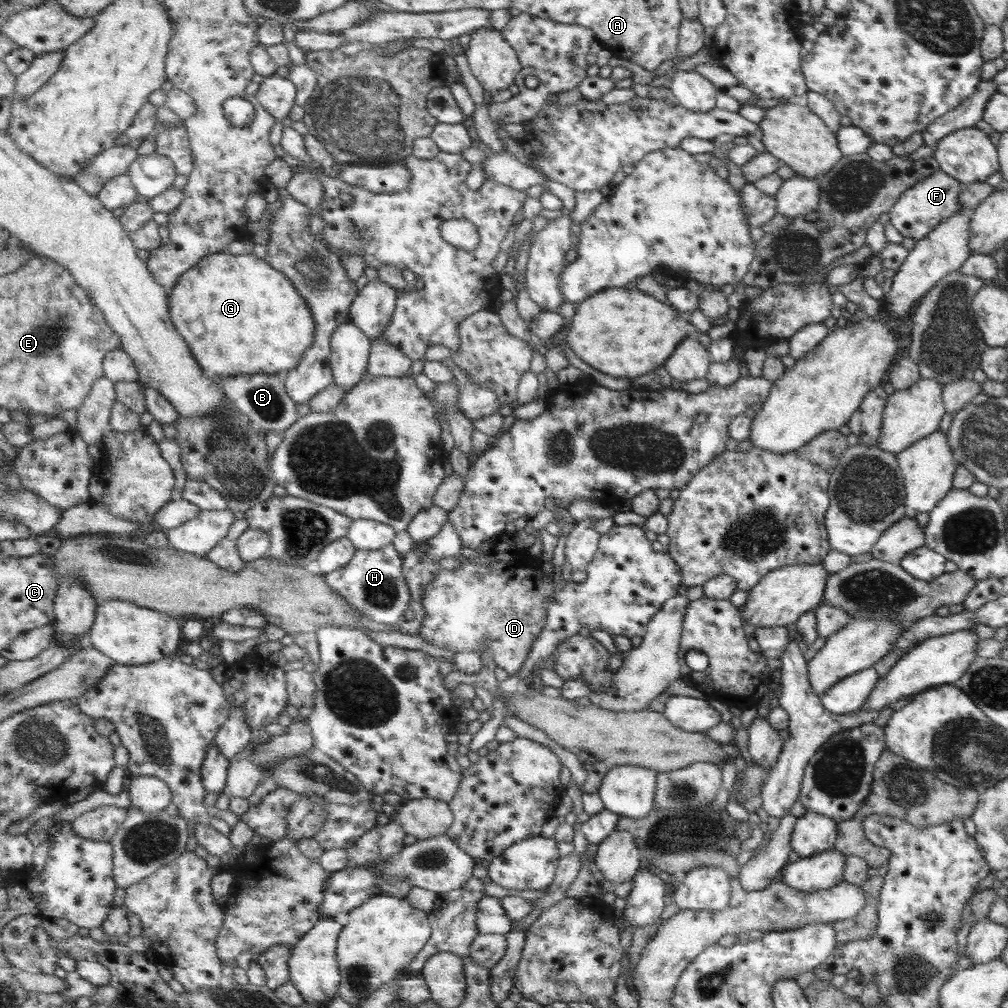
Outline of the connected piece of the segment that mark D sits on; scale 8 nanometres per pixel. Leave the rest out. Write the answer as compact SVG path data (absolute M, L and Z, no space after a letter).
M515 530L513 534L505 531L489 540L489 551L484 554L488 553L488 555L493 556L495 563L493 563L492 567L474 565L468 561L465 563L461 561L457 568L441 567L441 572L436 576L436 580L434 580L434 582L429 582L429 585L427 585L427 587L425 587L425 591L423 591L423 607L425 607L426 613L424 618L424 626L422 626L419 632L419 636L427 640L429 644L440 648L452 649L454 654L465 651L477 651L479 654L481 654L483 640L488 638L486 647L489 647L494 662L497 664L497 666L505 670L509 676L519 674L520 670L524 667L525 661L528 659L534 642L541 638L541 631L547 624L549 600L554 598L553 594L555 595L555 592L557 593L558 590L557 585L553 584L553 581L549 582L545 575L541 573L541 567L539 567L539 557L531 557L525 553L525 549L519 549L517 546L515 546L515 537L517 536L518 531L521 530Z

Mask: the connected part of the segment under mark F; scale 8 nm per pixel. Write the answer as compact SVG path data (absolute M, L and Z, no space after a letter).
M938 168L929 176L925 176L907 190L904 190L897 197L897 200L887 211L888 222L903 237L912 238L917 244L918 240L921 240L936 224L942 223L945 217L961 211L965 213L966 209L957 201L960 190L960 182Z

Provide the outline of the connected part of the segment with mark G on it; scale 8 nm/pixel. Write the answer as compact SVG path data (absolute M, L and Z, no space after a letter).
M228 252L207 256L181 275L169 293L169 312L173 324L189 343L201 368L214 377L243 373L284 376L300 364L301 357L315 342L317 323L304 296L297 292L292 280L284 272L257 256Z

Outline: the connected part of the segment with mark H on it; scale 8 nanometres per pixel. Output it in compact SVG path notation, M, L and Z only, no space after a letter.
M388 544L377 550L358 549L347 566L326 573L324 579L351 606L357 607L363 616L375 622L395 625L404 618L405 611L413 600L413 593L403 570L404 556L394 544Z

